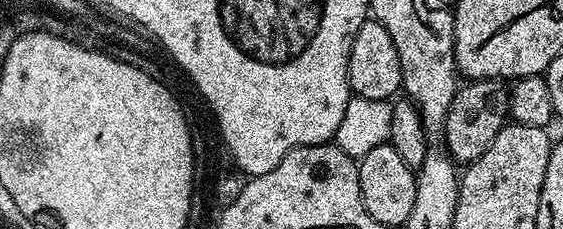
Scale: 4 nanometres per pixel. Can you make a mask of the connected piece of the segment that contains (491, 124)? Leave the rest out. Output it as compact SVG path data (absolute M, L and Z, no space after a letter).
M470 80L462 84L451 99L451 107L447 111L445 120L443 145L448 156L457 163L468 163L479 159L479 155L483 155L483 151L491 147L491 142L495 140L495 135L499 135L508 117L509 89L504 80Z

